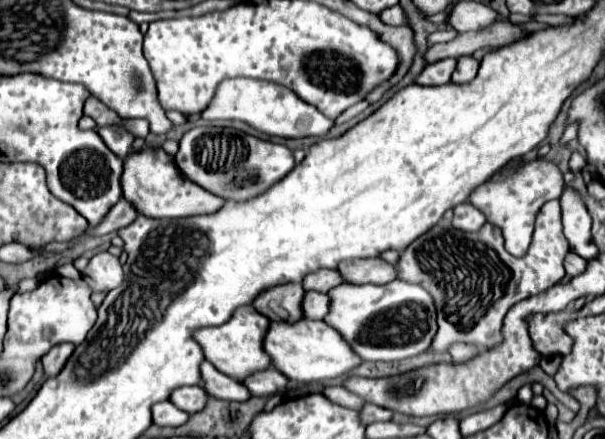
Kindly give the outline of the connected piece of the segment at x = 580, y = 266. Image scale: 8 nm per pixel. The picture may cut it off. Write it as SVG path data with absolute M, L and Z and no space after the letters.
M570 252L568 256L566 256L566 274L570 274L570 276L578 276L580 272L584 272L586 270L586 266L588 266L588 262L584 260L584 258L580 258L578 254L574 254L574 252Z

